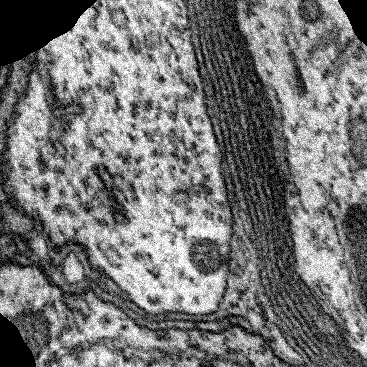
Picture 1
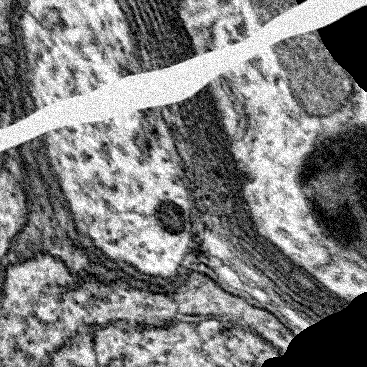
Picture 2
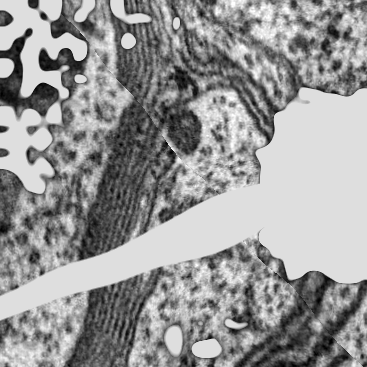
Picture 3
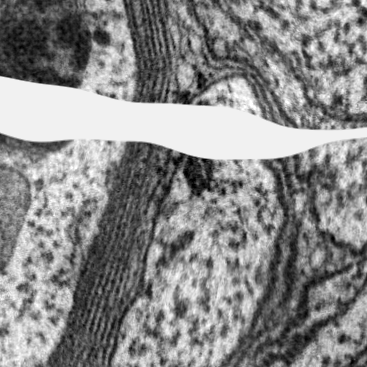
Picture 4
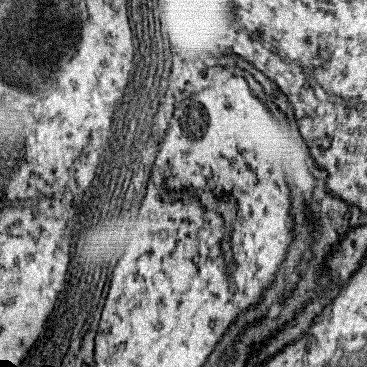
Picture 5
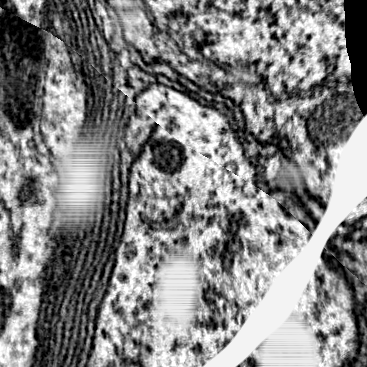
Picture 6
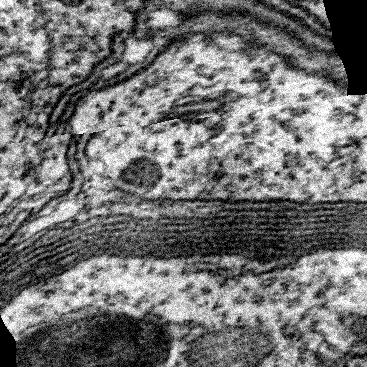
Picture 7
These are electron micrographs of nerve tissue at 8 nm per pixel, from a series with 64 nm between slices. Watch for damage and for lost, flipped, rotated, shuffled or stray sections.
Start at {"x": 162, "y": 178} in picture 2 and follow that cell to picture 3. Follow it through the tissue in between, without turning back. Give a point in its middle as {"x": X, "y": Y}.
{"x": 233, "y": 277}

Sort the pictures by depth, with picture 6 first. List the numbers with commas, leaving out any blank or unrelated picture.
6, 1, 7, 5, 3, 4, 2

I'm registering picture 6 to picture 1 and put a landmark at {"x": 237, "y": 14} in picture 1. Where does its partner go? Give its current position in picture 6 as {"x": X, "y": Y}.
{"x": 38, "y": 357}

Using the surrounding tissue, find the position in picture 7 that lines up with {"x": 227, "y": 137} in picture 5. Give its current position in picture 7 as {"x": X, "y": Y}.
{"x": 151, "y": 135}

